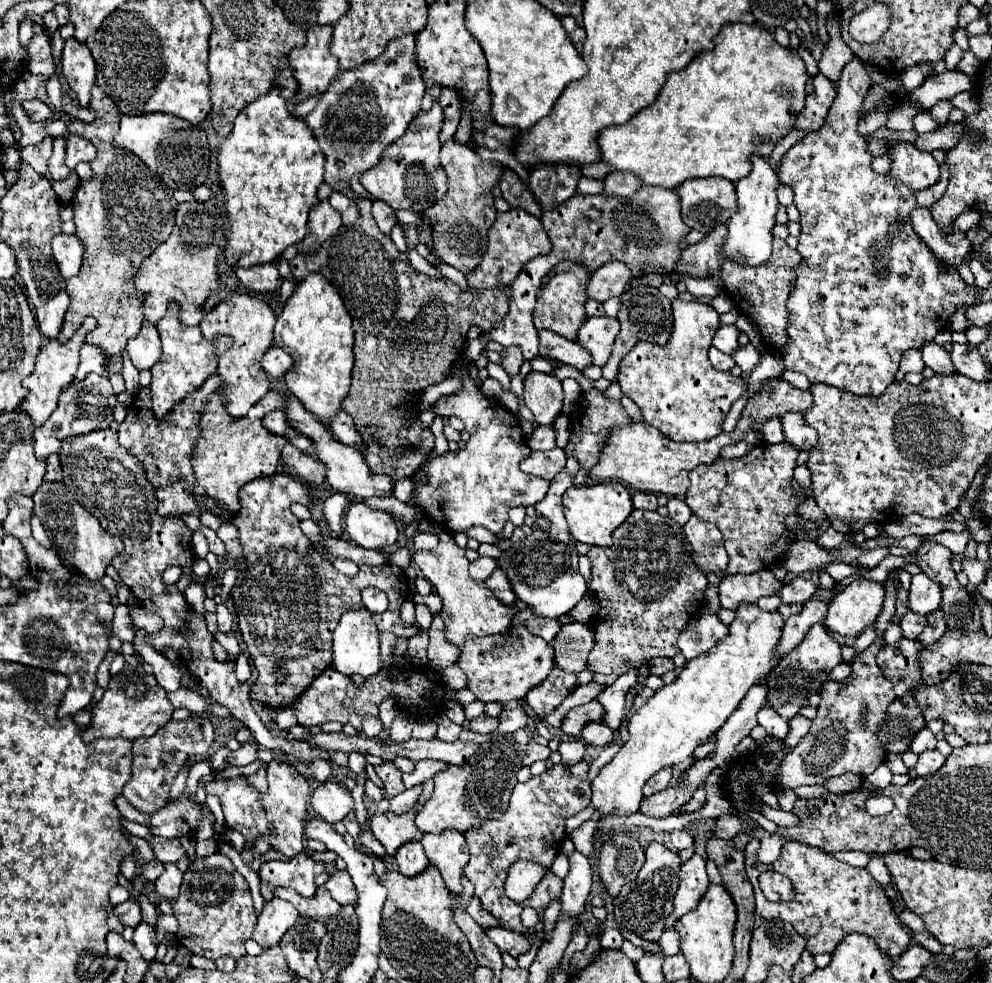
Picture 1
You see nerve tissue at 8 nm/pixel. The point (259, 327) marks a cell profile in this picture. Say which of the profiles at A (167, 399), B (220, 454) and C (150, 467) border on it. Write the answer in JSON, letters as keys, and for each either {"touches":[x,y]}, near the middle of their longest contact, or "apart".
{"A":{"touches":[215,339]},"B":{"touches":[245,414]},"C":{"touches":[220,380]}}

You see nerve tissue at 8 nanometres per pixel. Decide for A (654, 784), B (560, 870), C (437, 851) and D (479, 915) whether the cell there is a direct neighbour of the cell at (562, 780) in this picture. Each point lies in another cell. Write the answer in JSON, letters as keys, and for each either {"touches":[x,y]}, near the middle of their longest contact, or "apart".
{"A":"apart","B":{"touches":[553,870]},"C":{"touches":[469,853]},"D":{"touches":[486,909]}}

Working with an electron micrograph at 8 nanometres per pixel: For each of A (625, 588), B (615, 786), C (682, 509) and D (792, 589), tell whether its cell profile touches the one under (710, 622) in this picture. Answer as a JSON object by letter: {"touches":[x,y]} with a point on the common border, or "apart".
{"A":{"touches":[684,627]},"B":{"touches":[710,647]},"C":"apart","D":"apart"}

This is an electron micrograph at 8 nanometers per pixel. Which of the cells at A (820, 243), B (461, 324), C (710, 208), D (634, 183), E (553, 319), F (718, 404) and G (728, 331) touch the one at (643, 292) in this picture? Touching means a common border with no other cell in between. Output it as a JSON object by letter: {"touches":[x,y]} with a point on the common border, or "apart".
{"A":"apart","B":"apart","C":"apart","D":"apart","E":"apart","F":{"touches":[648,341]},"G":"apart"}

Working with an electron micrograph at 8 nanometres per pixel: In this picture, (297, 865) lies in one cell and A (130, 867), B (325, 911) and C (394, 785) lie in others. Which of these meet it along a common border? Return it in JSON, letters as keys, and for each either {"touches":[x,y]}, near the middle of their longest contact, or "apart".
{"A":"apart","B":{"touches":[297,892]},"C":"apart"}

